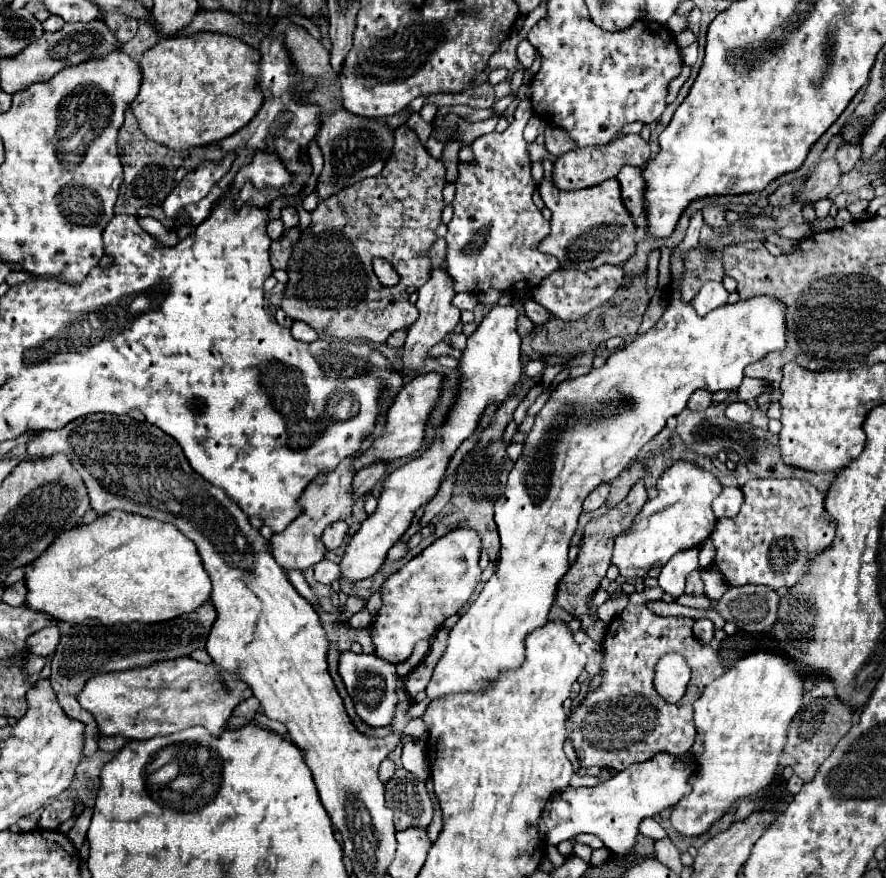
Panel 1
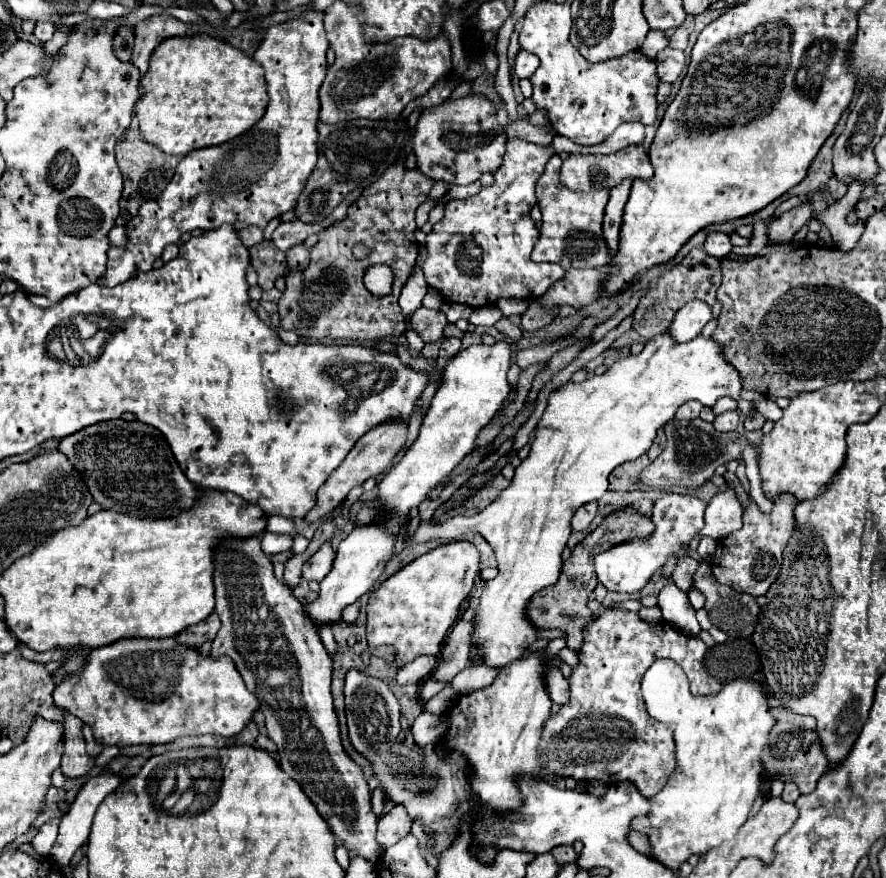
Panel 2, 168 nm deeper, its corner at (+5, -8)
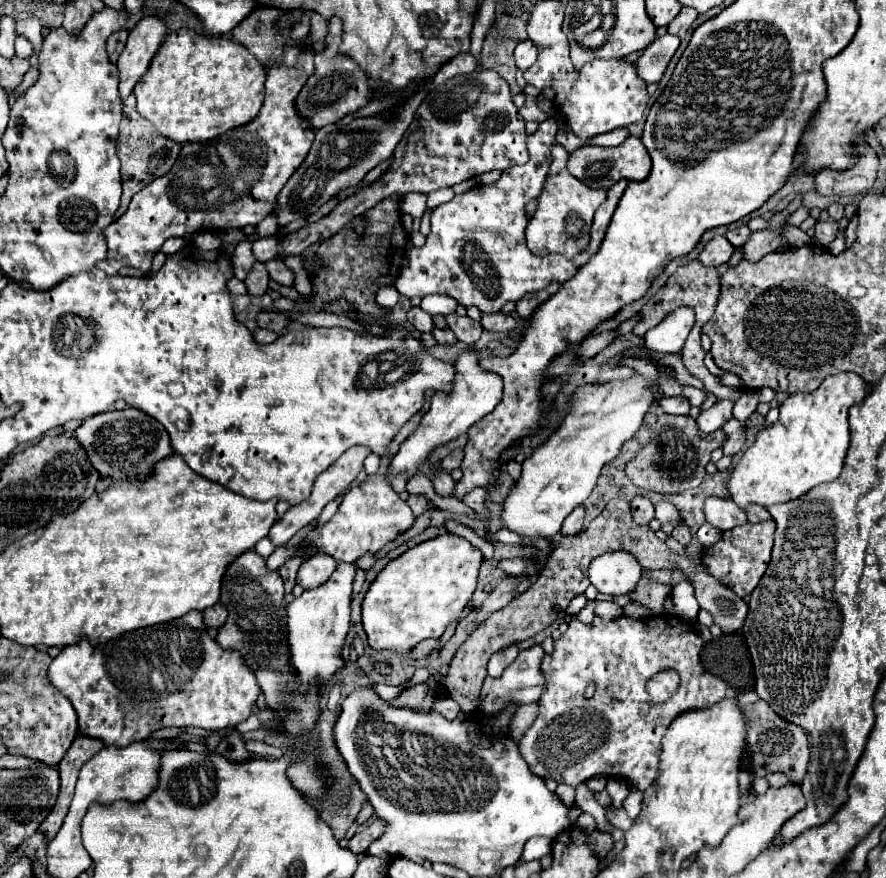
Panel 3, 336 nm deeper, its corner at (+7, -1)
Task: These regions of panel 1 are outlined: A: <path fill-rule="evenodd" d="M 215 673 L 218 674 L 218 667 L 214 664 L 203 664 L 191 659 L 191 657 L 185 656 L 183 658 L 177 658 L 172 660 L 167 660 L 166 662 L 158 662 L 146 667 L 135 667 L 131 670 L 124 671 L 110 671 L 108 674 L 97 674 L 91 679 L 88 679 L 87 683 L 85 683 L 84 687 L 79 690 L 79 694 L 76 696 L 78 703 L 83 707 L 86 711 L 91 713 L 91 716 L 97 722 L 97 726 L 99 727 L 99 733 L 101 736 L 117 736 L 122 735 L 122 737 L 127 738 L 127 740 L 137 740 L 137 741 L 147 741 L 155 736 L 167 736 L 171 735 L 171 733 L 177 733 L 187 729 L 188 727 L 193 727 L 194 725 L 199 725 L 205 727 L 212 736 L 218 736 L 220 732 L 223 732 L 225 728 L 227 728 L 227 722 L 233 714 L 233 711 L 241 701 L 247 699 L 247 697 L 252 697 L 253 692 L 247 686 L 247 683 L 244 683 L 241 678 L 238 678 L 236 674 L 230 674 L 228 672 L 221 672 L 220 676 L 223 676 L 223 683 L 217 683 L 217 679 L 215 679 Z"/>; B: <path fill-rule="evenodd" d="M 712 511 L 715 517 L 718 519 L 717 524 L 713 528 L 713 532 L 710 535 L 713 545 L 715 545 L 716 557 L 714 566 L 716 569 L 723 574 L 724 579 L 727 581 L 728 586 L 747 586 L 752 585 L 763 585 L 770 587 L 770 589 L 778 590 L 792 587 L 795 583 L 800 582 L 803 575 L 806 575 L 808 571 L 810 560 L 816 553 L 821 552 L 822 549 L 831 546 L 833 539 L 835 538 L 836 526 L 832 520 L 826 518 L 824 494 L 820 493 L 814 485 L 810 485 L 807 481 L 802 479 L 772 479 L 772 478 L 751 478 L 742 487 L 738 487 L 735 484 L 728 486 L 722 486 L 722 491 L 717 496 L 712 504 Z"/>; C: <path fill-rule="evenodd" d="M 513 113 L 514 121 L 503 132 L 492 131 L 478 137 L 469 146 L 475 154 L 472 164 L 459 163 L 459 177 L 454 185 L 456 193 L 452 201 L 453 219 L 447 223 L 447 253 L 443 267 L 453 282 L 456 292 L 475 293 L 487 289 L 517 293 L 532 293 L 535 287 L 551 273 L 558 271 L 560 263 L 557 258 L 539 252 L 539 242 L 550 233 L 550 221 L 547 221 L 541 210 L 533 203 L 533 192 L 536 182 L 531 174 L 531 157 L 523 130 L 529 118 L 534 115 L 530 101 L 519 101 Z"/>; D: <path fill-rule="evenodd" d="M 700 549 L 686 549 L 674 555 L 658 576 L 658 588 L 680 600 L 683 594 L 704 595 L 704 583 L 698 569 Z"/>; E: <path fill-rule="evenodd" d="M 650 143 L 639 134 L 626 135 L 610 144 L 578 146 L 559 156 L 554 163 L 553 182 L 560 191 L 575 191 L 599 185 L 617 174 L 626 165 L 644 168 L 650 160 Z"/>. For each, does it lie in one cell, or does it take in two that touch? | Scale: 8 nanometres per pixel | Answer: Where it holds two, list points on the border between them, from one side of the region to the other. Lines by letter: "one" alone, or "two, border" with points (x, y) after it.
A: one
B: two, border (740, 487), (743, 496), (740, 509), (735, 516), (722, 517), (718, 520)
C: one
D: two, border (697, 569), (694, 568), (685, 577), (684, 593)
E: one

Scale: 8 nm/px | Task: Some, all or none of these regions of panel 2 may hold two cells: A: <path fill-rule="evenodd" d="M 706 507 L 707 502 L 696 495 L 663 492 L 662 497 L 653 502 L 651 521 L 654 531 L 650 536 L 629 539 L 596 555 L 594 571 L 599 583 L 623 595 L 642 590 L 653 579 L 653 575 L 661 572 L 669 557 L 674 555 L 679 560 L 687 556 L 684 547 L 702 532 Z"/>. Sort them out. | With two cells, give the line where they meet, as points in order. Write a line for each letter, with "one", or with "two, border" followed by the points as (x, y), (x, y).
A: one

